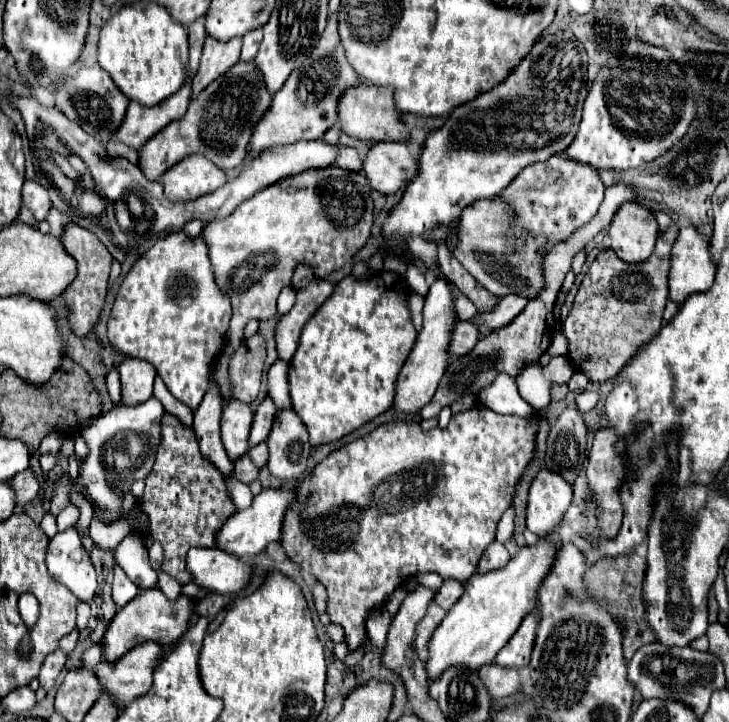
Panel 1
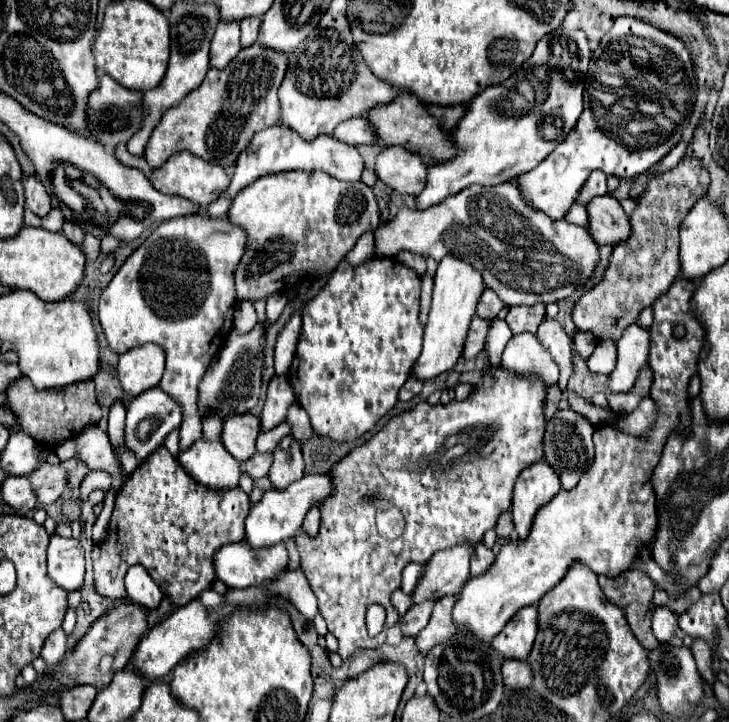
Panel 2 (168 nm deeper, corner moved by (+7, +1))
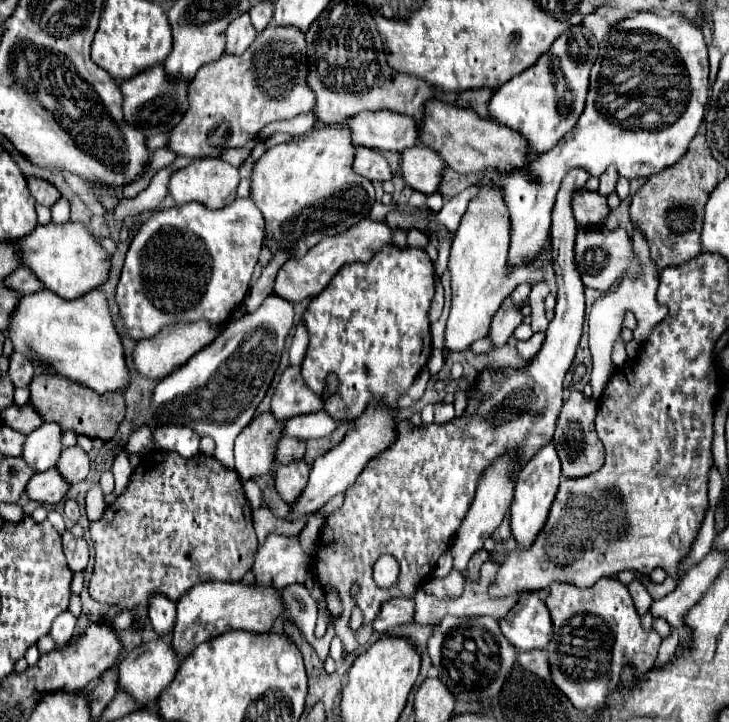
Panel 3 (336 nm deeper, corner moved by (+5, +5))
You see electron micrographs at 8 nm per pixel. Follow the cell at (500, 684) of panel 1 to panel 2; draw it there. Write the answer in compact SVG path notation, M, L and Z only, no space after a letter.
M505 660L501 666L503 686L511 690L523 690L531 686L531 666L523 660Z

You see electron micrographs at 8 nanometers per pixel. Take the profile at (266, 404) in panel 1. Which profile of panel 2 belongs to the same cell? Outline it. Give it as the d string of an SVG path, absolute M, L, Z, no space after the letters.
M273 376L267 386L267 398L261 412L261 430L271 430L285 420L287 408L295 402L295 394L289 386L287 376Z

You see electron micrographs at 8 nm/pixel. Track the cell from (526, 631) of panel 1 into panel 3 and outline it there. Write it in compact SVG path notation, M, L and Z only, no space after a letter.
M527 592L509 612L505 618L499 620L499 626L501 626L501 632L503 636L521 652L529 652L529 650L543 650L549 640L553 638L553 622L551 622L551 616L549 616L549 610L541 598L539 592Z

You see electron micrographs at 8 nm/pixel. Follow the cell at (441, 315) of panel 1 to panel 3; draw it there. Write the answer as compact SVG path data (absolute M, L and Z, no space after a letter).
M477 180L477 182L481 182L481 188L479 188L479 192L477 192L477 196L475 198L471 198L471 202L469 202L469 206L467 206L467 212L465 212L465 216L461 218L461 224L459 224L459 228L457 228L457 232L455 232L455 236L453 236L453 244L451 244L451 256L449 256L449 272L451 272L451 290L453 290L453 298L451 298L451 314L449 314L449 320L447 320L447 330L445 330L445 348L449 350L449 352L461 352L461 350L465 350L465 348L469 348L475 340L481 340L481 338L485 338L487 334L489 334L489 324L491 324L491 320L493 320L493 312L497 312L497 308L501 306L501 302L517 288L517 286L521 286L521 284L529 284L529 286L535 286L535 284L539 284L539 282L543 282L545 278L543 278L543 272L539 272L539 270L535 270L535 268L521 268L521 270L513 270L511 274L507 274L505 272L505 264L507 264L507 250L509 250L509 236L511 236L511 220L509 220L509 208L505 208L505 198L501 196L501 190L499 188L493 188L493 184L485 184L483 180Z

